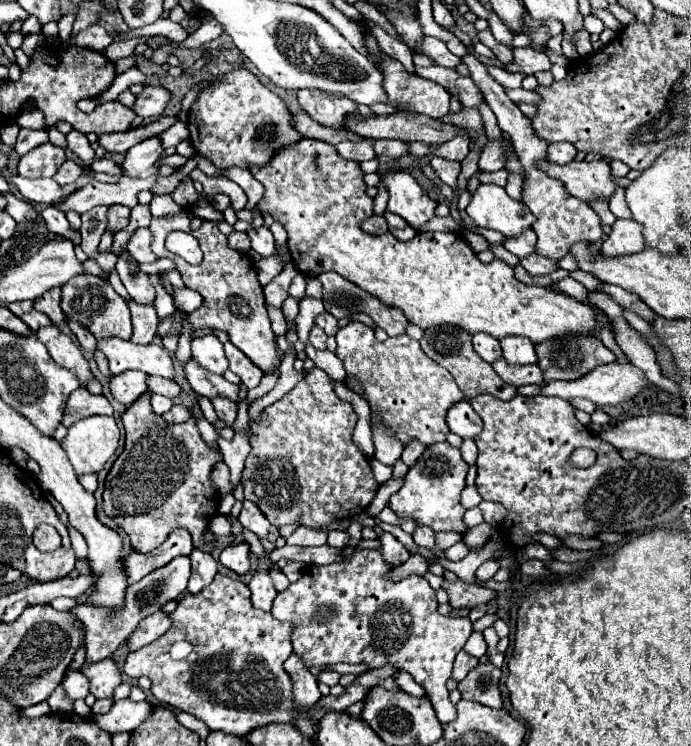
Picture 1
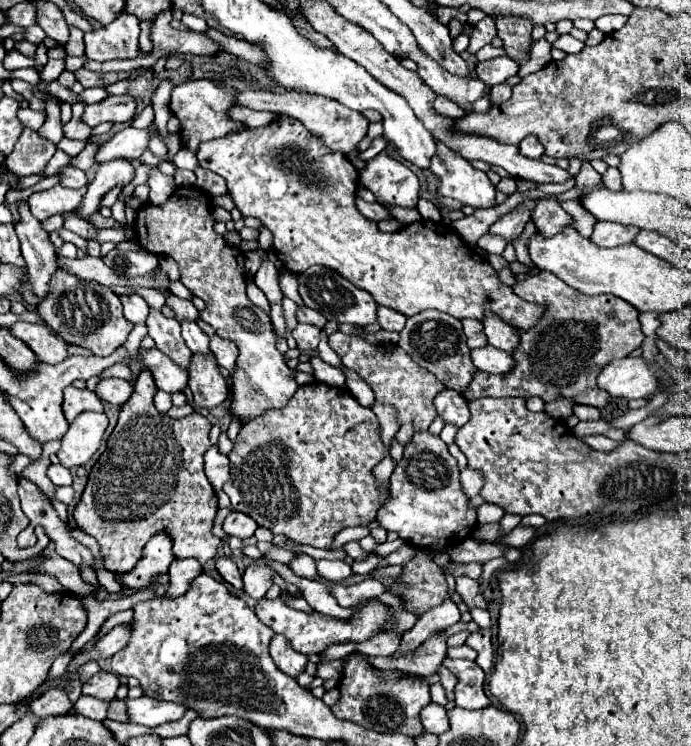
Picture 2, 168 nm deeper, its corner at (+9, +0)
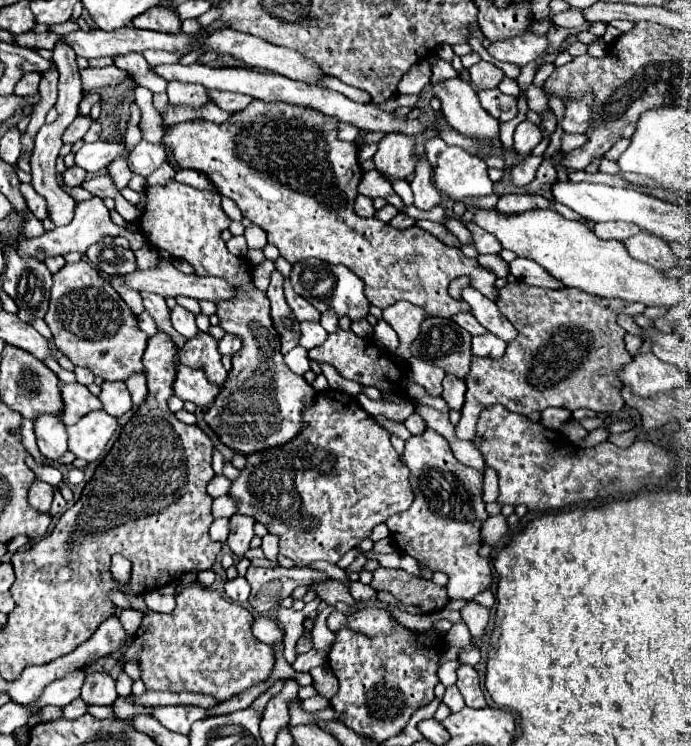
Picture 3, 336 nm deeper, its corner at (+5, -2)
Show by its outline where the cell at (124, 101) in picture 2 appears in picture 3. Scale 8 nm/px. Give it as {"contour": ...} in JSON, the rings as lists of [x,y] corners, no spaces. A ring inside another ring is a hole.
{"contour":[[[77,116],[63,132],[63,144],[75,144],[77,140],[81,140],[87,128],[91,126],[91,122],[93,122],[91,116]]]}

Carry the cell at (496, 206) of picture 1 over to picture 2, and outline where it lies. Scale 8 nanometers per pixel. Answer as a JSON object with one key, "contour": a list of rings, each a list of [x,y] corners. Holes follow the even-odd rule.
{"contour":[[[437,142],[437,152],[429,166],[439,178],[439,192],[443,196],[455,198],[471,208],[493,208],[495,206],[495,186],[485,172],[475,170],[459,152]]]}

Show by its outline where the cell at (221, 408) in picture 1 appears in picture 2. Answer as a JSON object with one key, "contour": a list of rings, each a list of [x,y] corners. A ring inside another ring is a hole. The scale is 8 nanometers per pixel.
{"contour":[[[195,356],[191,358],[189,388],[193,400],[201,408],[215,408],[225,402],[229,390],[225,378],[219,374],[219,366],[213,356]]]}

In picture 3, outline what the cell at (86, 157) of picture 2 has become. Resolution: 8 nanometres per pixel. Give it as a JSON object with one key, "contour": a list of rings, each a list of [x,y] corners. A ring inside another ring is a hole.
{"contour":[[[73,166],[73,168],[65,170],[65,174],[63,174],[63,182],[65,182],[67,186],[81,186],[83,180],[85,180],[85,174],[87,174],[87,172],[85,172],[83,168]]]}

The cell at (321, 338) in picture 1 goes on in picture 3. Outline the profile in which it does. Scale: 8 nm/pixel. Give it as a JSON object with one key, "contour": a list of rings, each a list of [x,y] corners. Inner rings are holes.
{"contour":[[[301,322],[301,340],[299,340],[299,344],[303,348],[311,350],[315,346],[321,346],[325,338],[327,338],[327,332],[319,322]]]}

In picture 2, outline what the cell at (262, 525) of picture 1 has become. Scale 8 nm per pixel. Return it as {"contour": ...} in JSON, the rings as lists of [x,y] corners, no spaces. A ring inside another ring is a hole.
{"contour":[[[233,510],[233,512],[225,518],[225,522],[223,522],[223,530],[225,530],[229,536],[239,536],[239,538],[243,538],[243,540],[251,538],[257,528],[259,528],[259,526],[257,526],[257,522],[255,522],[253,518],[249,518],[247,514],[237,512],[237,510]]]}

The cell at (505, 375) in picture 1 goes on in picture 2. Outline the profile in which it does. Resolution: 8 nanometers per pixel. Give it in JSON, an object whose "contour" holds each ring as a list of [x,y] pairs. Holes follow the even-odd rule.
{"contour":[[[489,344],[483,348],[471,350],[471,358],[473,358],[473,364],[487,374],[509,374],[515,368],[515,360],[511,354],[499,352]]]}

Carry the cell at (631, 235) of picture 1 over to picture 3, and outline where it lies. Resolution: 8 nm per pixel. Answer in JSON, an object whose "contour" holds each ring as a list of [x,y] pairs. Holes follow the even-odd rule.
{"contour":[[[599,222],[593,226],[593,232],[603,240],[621,240],[639,234],[641,228],[629,222]]]}

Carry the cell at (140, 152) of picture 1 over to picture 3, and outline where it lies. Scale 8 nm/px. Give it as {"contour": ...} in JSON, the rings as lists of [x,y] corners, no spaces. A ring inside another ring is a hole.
{"contour":[[[93,198],[93,200],[87,200],[87,202],[79,202],[77,204],[77,212],[75,212],[75,218],[69,226],[59,226],[59,228],[53,228],[49,232],[45,232],[43,236],[39,238],[33,238],[33,240],[27,240],[27,242],[19,242],[19,256],[21,258],[35,258],[39,262],[45,262],[49,256],[65,256],[67,252],[79,252],[79,254],[85,254],[87,252],[87,246],[99,242],[99,238],[103,236],[122,236],[129,240],[131,250],[135,251],[141,248],[147,243],[145,236],[139,232],[133,232],[129,230],[123,230],[119,226],[115,226],[109,218],[109,210],[105,210],[105,204],[101,198]]]}

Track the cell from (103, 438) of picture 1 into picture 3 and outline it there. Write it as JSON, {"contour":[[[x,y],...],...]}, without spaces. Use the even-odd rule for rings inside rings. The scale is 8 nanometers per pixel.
{"contour":[[[95,410],[83,416],[77,424],[67,426],[69,450],[77,458],[93,462],[105,450],[115,428],[117,428],[117,418],[109,416],[105,410]]]}

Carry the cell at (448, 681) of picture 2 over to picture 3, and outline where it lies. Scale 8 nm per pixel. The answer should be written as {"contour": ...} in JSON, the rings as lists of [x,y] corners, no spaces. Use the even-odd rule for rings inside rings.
{"contour":[[[449,686],[449,688],[445,690],[445,696],[443,696],[443,704],[445,704],[445,706],[447,706],[447,708],[453,712],[453,714],[465,708],[463,696],[461,696],[461,692],[459,692],[459,688],[457,688],[457,686]]]}

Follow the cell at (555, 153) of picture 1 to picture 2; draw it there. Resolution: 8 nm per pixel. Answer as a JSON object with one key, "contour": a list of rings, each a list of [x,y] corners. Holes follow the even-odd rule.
{"contour":[[[531,136],[531,138],[523,140],[523,142],[519,144],[519,150],[521,150],[523,156],[535,158],[535,160],[541,160],[541,156],[545,154],[545,148],[543,148],[543,144],[537,140],[537,136]]]}

